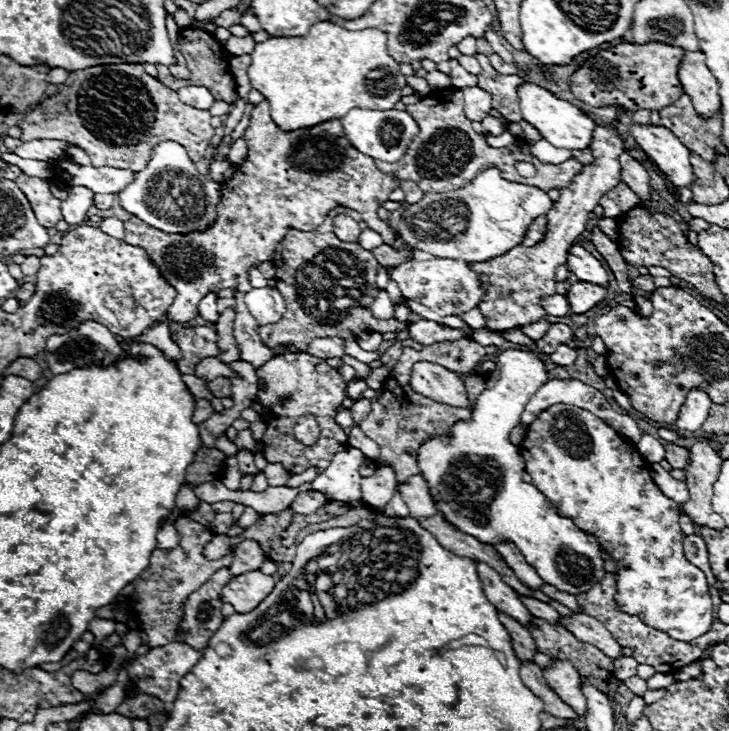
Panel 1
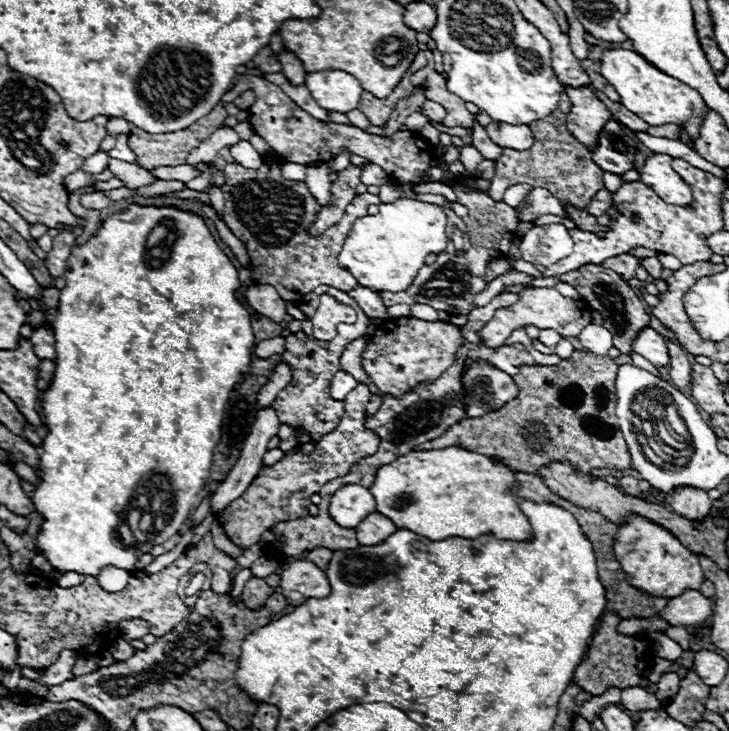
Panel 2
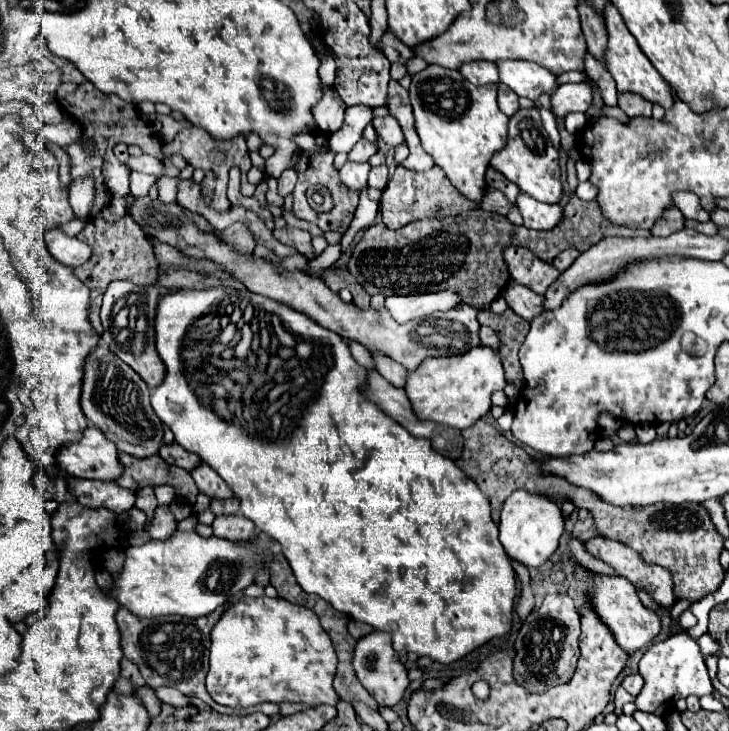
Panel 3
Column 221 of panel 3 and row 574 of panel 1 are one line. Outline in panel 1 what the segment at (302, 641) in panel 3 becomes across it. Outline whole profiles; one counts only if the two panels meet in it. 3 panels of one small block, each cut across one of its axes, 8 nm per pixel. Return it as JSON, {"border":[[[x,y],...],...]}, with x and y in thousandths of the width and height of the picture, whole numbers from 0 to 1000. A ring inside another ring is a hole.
{"border":[[[760,553],[754,558],[749,558],[746,564],[741,564],[741,569],[724,583],[722,588],[722,596],[719,596],[719,605],[713,607],[713,618],[716,618],[716,627],[719,627],[719,635],[722,635],[722,646],[730,651],[730,662],[749,679],[749,684],[757,689],[757,695],[765,698],[768,706],[776,706],[776,709],[785,709],[787,717],[793,717],[793,722],[804,725],[804,728],[812,728],[820,733],[823,744],[826,744],[826,752],[837,755],[837,761],[848,769],[848,777],[845,777],[845,788],[848,788],[848,829],[856,834],[856,837],[864,837],[864,840],[878,840],[886,854],[897,854],[897,859],[908,859],[914,862],[919,870],[925,870],[925,876],[952,876],[957,870],[963,870],[963,865],[971,865],[974,859],[974,851],[977,851],[977,821],[974,821],[974,813],[971,813],[971,796],[968,796],[968,788],[960,777],[949,774],[941,763],[938,763],[938,755],[936,755],[936,725],[933,725],[933,717],[930,717],[930,709],[933,709],[933,700],[930,700],[930,692],[925,684],[914,681],[905,668],[897,662],[894,651],[892,651],[892,635],[878,624],[878,618],[872,616],[870,607],[864,607],[861,602],[856,602],[842,585],[837,585],[831,577],[820,575],[818,569],[812,566],[801,566],[798,558],[793,555],[785,555],[785,553]]]}

